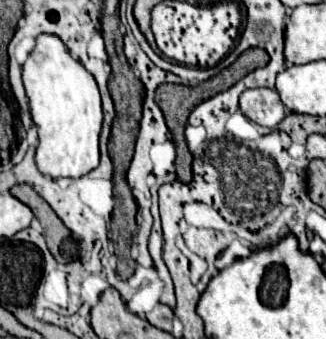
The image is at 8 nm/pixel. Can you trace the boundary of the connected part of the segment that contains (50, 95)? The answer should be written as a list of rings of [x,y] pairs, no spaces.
[[[40,35],[24,63],[22,79],[32,121],[38,129],[38,169],[48,177],[82,177],[96,169],[100,161],[102,101],[94,77],[68,55],[68,49],[56,35]]]

